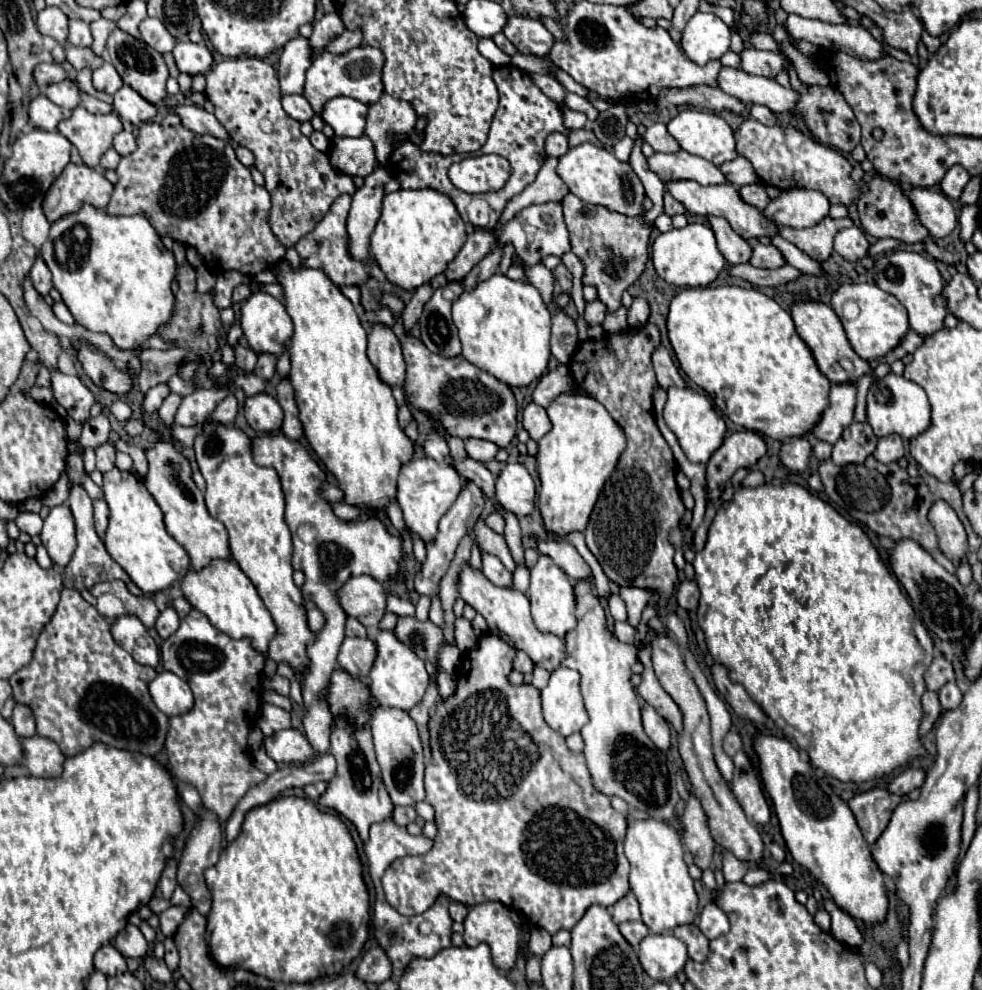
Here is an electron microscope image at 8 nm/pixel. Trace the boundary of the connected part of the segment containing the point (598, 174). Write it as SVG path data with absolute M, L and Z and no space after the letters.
M590 142L574 146L564 156L558 158L556 172L566 182L568 190L572 194L576 194L578 198L582 198L584 202L600 204L600 206L606 206L610 210L616 210L622 214L632 214L632 216L644 212L644 208L642 208L642 200L644 200L642 182L636 178L636 174L632 174L630 164L616 160L616 156L604 148L598 148Z

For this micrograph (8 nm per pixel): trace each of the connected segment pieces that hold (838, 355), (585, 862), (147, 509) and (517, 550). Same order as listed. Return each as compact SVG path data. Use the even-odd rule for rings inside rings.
M802 302L802 304L794 304L792 306L792 320L796 324L796 332L798 336L806 342L806 346L810 348L818 370L830 380L830 384L846 384L846 382L857 382L864 374L872 374L874 378L882 378L890 372L888 364L878 364L876 368L870 368L870 364L866 360L862 360L850 346L848 338L844 338L844 328L840 318L836 316L836 312L826 306L826 304L816 304L816 302Z
M496 634L482 636L478 648L468 652L468 656L462 664L462 674L458 674L456 694L442 700L442 704L430 716L428 730L430 730L432 760L426 766L426 802L430 802L436 810L434 822L438 826L438 834L434 838L434 848L422 856L408 856L408 858L394 860L382 876L388 904L404 916L422 914L424 910L428 910L432 906L436 896L444 894L468 908L476 906L476 904L484 904L484 902L502 902L504 906L512 908L514 912L520 912L522 916L526 916L528 924L532 924L536 928L544 928L550 934L556 934L558 930L572 930L592 904L600 904L600 906L608 908L630 892L630 886L628 886L630 864L624 856L624 838L626 838L626 828L628 828L626 818L610 806L608 796L600 794L592 786L584 756L572 754L566 748L564 738L544 722L540 690L532 684L514 686L506 680L508 672L512 670L512 658L514 658L514 648L510 644L506 644L500 636L496 636Z
M112 468L104 474L102 492L110 508L110 522L104 534L104 546L112 560L144 594L164 590L170 584L178 582L188 570L190 560L184 548L166 532L160 508L148 494L146 486L134 474Z
M494 502L494 506L496 506L496 510L500 510L500 512L504 514L504 518L506 518L506 530L504 530L504 538L506 538L506 542L508 542L508 546L510 546L510 552L512 552L512 556L514 556L516 564L524 564L522 534L520 534L520 526L518 526L516 516L514 516L514 514L510 514L510 512L506 512L506 510L504 510L502 506L498 506L496 502Z

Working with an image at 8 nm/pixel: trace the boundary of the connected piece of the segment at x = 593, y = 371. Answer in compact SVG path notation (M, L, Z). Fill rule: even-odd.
M646 322L640 328L628 328L618 334L604 334L600 340L582 342L568 364L572 382L574 382L574 388L568 394L588 394L596 398L610 412L610 416L622 426L626 434L626 448L610 480L604 484L606 506L598 506L596 516L590 516L590 522L584 534L586 546L596 556L604 574L612 582L620 586L650 588L658 592L662 600L668 600L674 584L678 582L678 570L674 566L676 548L670 542L670 530L680 528L680 518L686 512L686 508L682 504L680 490L674 480L676 462L674 462L672 450L662 438L652 414L652 396L654 396L654 390L658 388L654 368L652 368L652 354L658 346L660 346L660 332L652 322Z

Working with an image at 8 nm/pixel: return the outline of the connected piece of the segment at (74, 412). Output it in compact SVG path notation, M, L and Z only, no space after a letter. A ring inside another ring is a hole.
M60 370L50 372L50 384L56 402L66 408L70 418L84 424L90 418L92 404L96 402L94 394L80 382L78 376L68 376Z

